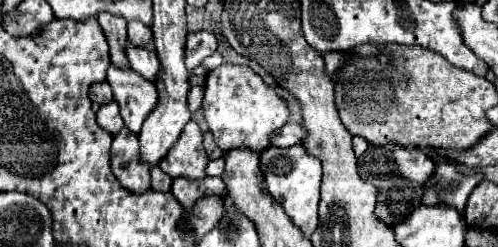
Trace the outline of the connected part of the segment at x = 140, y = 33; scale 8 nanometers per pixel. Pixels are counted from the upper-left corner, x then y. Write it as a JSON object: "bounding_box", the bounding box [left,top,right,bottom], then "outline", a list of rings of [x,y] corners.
{"bounding_box":[128,21,152,47],"outline":[[[128,21],[128,39],[136,47],[146,47],[152,41],[152,29],[140,21]]]}

